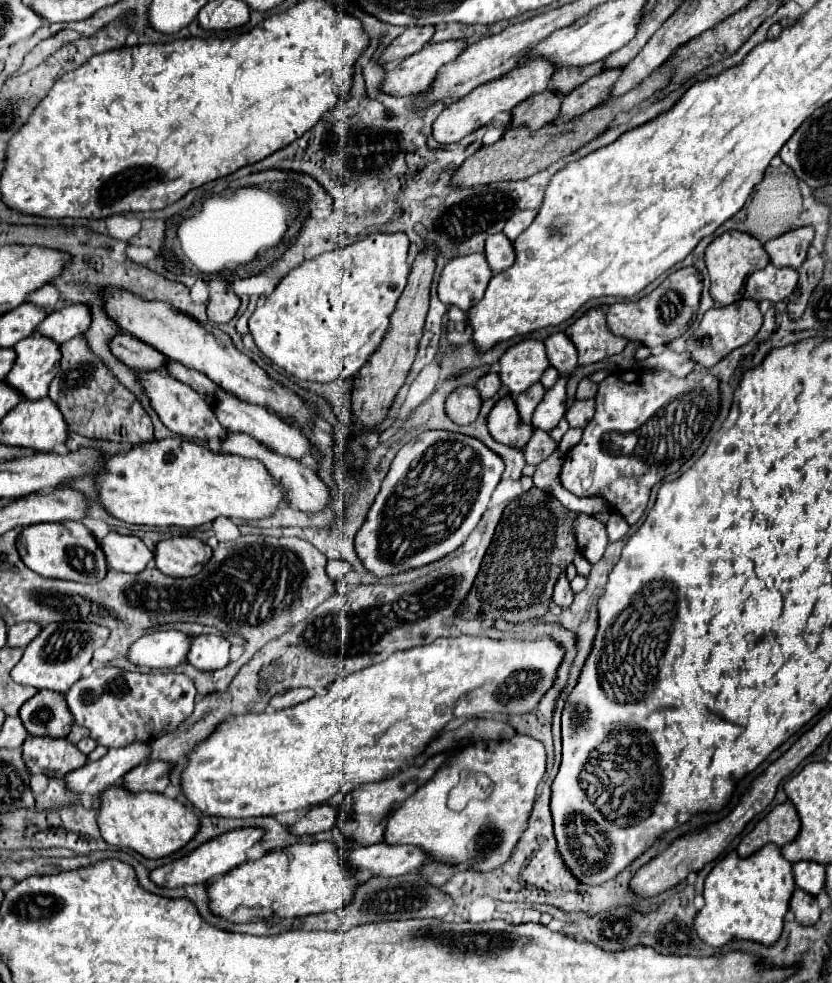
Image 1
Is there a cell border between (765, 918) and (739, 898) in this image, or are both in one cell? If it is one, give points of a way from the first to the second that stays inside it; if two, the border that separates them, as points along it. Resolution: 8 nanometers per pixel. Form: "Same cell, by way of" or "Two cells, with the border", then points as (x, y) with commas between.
Same cell, by way of (760, 916), (747, 901)

